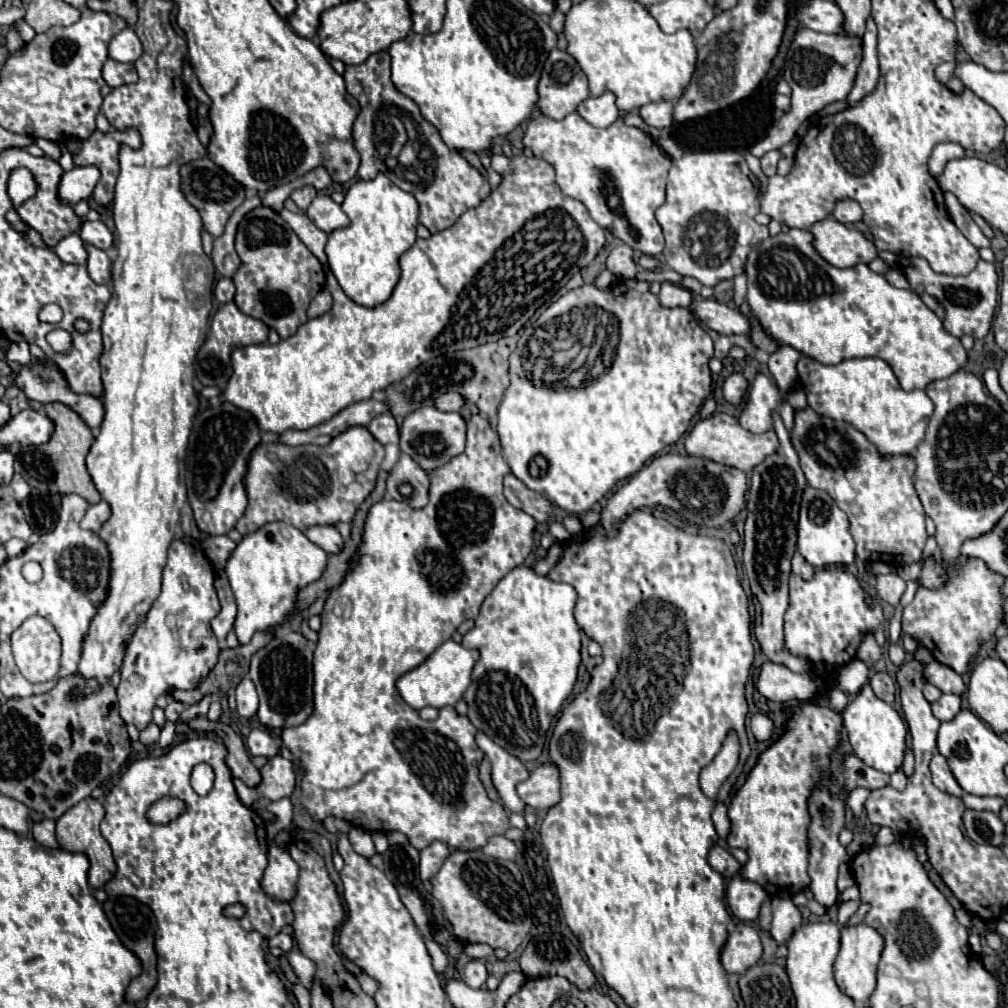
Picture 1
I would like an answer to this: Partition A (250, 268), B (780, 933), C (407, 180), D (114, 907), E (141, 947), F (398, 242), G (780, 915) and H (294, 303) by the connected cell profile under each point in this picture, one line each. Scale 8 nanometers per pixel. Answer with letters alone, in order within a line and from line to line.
A H
B G
C
D E
F

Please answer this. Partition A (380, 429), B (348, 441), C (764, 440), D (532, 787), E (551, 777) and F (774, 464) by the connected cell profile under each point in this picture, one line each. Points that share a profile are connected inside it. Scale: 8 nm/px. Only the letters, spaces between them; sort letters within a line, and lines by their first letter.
A
B
C
D E
F

